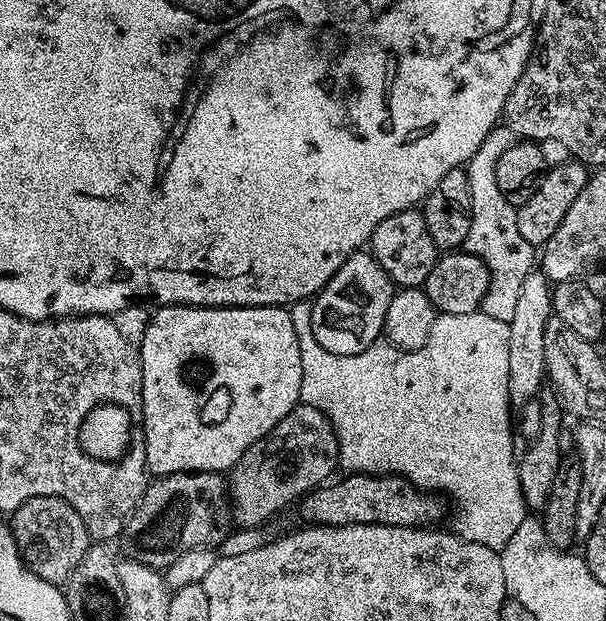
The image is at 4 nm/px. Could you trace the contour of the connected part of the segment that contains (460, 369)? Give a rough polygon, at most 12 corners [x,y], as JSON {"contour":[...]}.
{"contour":[[292,303],[302,402],[339,467],[399,475],[498,552],[529,515],[509,323],[317,345]]}

